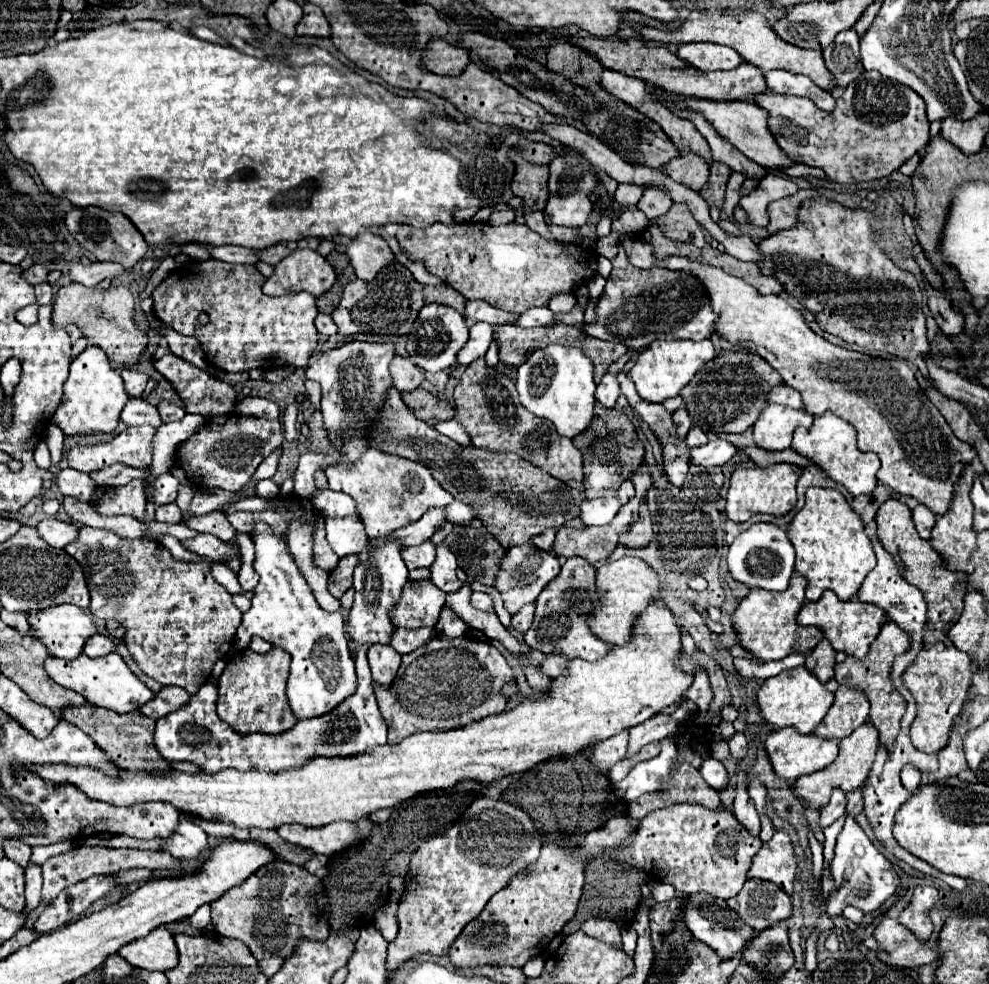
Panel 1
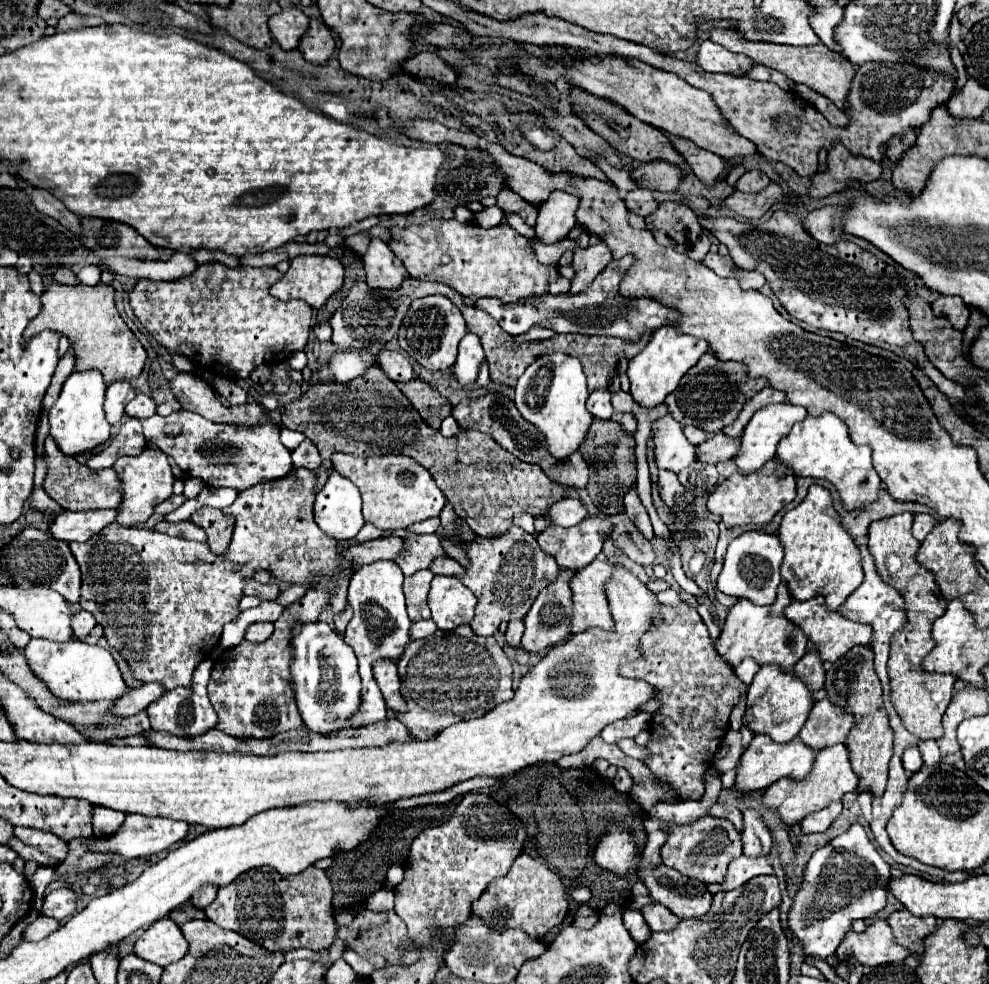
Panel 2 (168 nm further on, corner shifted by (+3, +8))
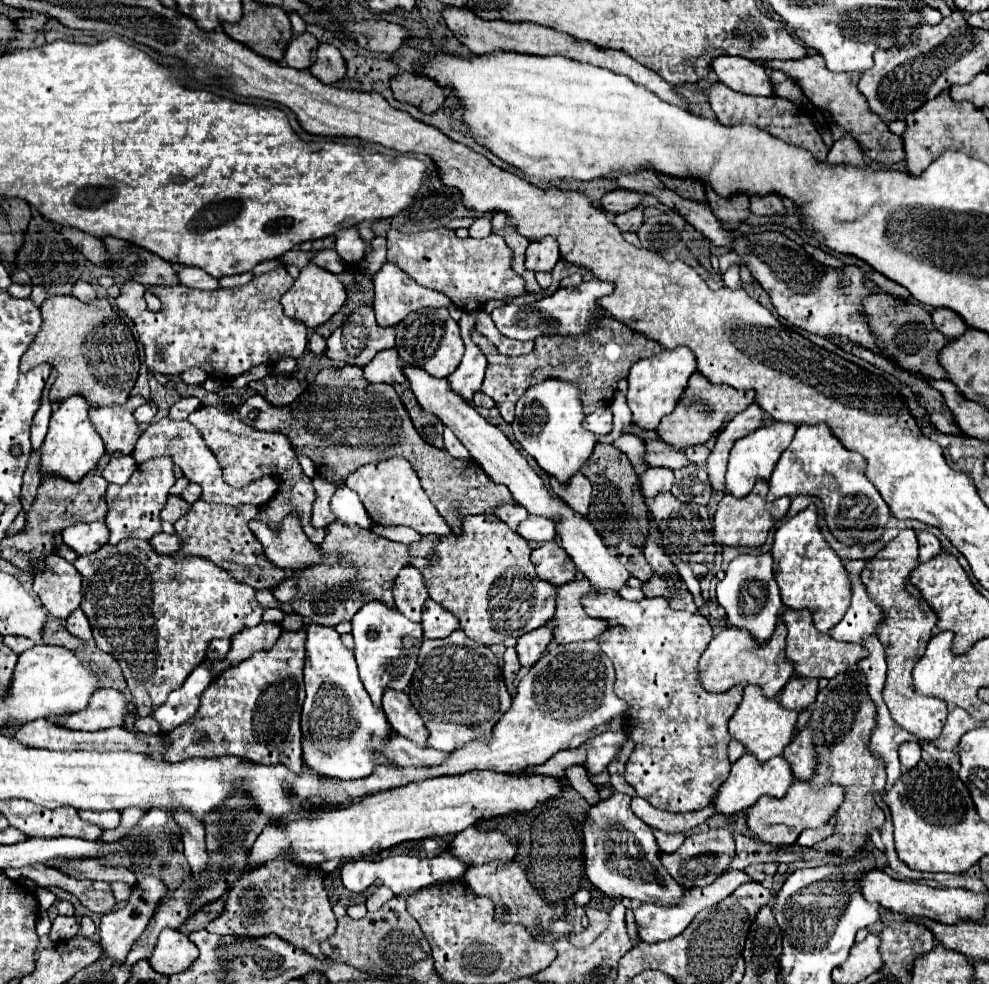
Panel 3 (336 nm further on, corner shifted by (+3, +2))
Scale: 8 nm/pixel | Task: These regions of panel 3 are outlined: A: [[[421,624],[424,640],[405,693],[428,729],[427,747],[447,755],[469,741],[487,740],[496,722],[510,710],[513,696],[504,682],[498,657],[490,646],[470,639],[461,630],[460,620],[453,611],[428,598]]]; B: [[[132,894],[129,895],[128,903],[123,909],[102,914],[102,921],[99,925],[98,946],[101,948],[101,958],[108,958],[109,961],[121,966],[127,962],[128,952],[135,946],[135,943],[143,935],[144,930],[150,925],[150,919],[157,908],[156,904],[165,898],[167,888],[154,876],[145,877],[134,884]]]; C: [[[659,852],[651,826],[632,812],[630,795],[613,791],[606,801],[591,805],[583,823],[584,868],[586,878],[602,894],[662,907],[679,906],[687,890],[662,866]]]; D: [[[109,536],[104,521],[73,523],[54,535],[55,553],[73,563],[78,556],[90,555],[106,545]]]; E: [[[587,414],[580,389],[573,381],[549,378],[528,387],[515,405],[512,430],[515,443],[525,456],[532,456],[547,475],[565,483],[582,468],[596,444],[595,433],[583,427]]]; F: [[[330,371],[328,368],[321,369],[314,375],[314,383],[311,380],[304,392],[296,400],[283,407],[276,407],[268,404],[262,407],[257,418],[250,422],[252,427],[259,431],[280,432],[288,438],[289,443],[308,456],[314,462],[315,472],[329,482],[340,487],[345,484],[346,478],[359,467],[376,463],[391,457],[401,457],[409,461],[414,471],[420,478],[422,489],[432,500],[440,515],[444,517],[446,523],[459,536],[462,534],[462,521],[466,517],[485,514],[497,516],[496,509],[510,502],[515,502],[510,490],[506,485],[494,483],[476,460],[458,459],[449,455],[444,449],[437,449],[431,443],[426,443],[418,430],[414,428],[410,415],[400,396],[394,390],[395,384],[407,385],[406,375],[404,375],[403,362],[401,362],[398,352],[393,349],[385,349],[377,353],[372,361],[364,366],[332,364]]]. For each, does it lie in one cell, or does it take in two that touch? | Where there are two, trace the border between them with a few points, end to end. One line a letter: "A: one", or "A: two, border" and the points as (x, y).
A: two, border (459, 628), (456, 628), (443, 638), (424, 638)
B: one
C: one
D: two, border (61, 532), (60, 537), (62, 540), (78, 555)
E: one
F: two, border (363, 368), (363, 374), (367, 380), (377, 383), (388, 383), (392, 386)

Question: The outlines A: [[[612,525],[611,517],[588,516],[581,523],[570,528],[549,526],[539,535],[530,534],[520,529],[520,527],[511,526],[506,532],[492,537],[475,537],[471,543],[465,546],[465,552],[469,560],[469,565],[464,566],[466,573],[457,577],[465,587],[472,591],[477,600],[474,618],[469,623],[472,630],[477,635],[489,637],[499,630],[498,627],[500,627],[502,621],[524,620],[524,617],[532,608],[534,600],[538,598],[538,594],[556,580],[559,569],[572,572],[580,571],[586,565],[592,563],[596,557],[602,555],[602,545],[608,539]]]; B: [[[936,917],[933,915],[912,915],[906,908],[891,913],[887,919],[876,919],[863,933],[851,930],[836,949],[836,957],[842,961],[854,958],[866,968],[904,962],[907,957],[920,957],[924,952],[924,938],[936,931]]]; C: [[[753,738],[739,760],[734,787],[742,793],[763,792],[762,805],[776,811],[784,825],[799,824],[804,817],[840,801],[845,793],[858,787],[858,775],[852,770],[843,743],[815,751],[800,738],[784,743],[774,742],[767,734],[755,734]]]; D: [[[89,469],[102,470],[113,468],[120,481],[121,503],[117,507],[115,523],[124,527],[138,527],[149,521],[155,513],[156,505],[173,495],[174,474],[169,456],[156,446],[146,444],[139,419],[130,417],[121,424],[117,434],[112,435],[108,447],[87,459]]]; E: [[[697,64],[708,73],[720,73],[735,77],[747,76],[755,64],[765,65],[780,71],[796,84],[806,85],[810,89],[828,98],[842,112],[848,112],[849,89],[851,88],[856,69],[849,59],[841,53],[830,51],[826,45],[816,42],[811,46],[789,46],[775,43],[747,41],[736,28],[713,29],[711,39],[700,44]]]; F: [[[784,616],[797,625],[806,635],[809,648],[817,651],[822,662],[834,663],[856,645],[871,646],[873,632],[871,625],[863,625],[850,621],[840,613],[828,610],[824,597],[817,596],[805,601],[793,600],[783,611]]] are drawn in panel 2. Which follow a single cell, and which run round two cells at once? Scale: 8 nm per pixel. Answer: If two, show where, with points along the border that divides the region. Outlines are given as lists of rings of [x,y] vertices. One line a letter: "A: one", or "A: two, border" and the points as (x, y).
A: two, border (536, 535), (537, 544), (555, 561), (559, 568)
B: two, border (886, 919), (885, 921), (890, 927), (893, 940), (897, 944), (902, 945), (910, 954)
C: two, border (817, 751), (810, 771), (805, 776), (795, 780), (780, 778), (763, 792)
D: two, border (148, 445), (135, 455), (121, 456), (112, 465), (113, 467)
E: two, border (710, 40), (718, 42), (735, 52), (743, 53), (754, 64)
F: one

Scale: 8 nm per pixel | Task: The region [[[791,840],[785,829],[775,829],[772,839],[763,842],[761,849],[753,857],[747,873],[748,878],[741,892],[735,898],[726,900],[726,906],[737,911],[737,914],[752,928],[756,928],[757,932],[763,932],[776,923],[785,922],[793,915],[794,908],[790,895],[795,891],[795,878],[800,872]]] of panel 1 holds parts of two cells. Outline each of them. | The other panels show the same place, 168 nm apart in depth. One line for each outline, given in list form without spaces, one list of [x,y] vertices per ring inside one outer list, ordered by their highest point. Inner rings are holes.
[[[775,829],[772,839],[763,842],[761,849],[753,857],[747,877],[774,883],[784,893],[793,895],[797,885],[795,878],[800,872],[791,840],[785,829]]]
[[[747,878],[741,892],[735,898],[727,899],[726,906],[737,911],[757,932],[785,922],[794,912],[789,894],[774,883],[756,878]]]

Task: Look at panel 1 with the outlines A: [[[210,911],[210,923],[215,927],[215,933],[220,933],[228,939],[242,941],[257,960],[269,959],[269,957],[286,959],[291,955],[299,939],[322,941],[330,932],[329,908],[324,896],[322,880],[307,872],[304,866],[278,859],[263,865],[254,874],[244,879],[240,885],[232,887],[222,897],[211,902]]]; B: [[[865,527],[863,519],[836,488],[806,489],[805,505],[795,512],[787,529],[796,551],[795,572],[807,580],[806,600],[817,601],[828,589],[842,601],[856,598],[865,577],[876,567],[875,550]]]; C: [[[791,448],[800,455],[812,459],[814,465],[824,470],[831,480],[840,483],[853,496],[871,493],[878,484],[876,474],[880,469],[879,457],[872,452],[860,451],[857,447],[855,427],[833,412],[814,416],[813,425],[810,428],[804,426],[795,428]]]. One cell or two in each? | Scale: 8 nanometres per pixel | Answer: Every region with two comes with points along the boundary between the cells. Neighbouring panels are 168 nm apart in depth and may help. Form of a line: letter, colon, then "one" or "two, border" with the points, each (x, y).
A: one
B: one
C: one

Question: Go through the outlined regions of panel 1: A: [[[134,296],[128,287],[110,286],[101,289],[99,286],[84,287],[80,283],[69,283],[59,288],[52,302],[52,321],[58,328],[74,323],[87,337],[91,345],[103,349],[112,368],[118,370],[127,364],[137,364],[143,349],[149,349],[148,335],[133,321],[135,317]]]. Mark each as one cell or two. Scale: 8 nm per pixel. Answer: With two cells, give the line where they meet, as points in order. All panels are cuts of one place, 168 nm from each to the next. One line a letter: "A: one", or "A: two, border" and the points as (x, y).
A: one

